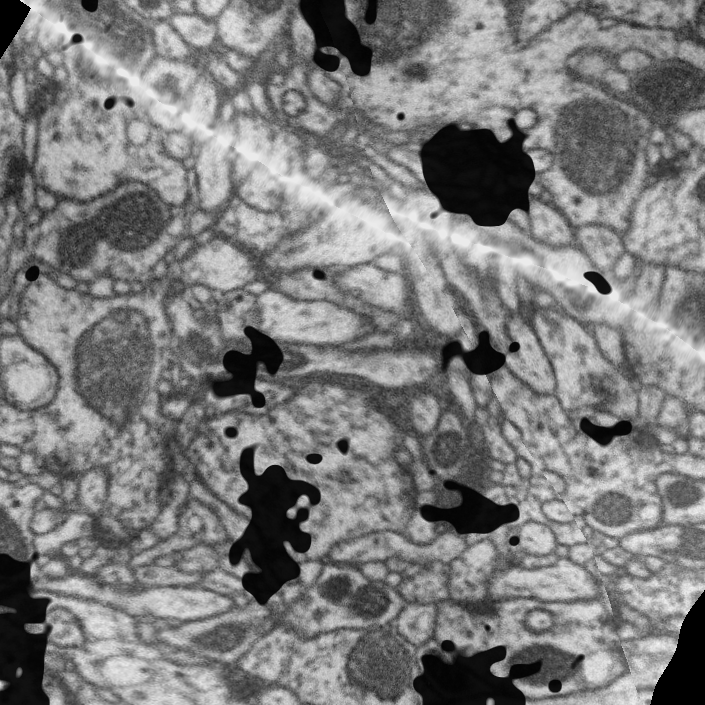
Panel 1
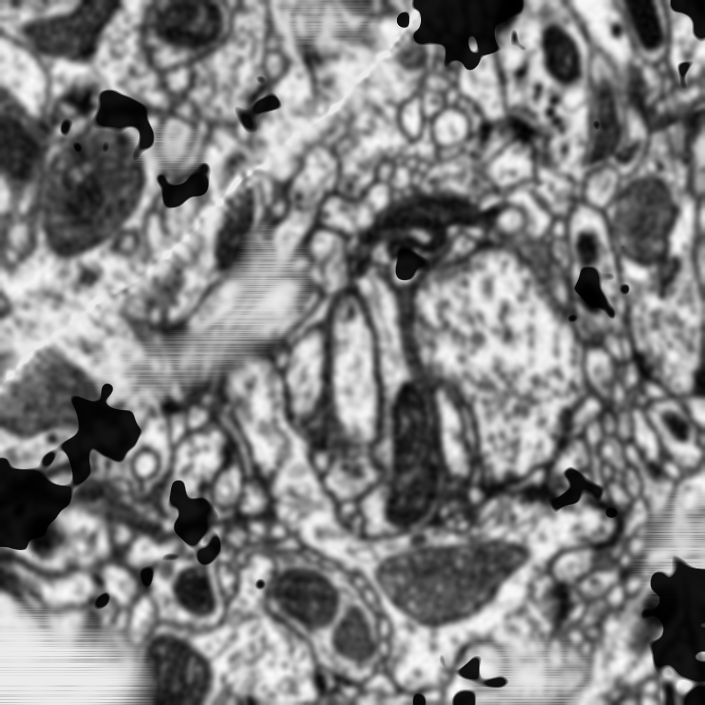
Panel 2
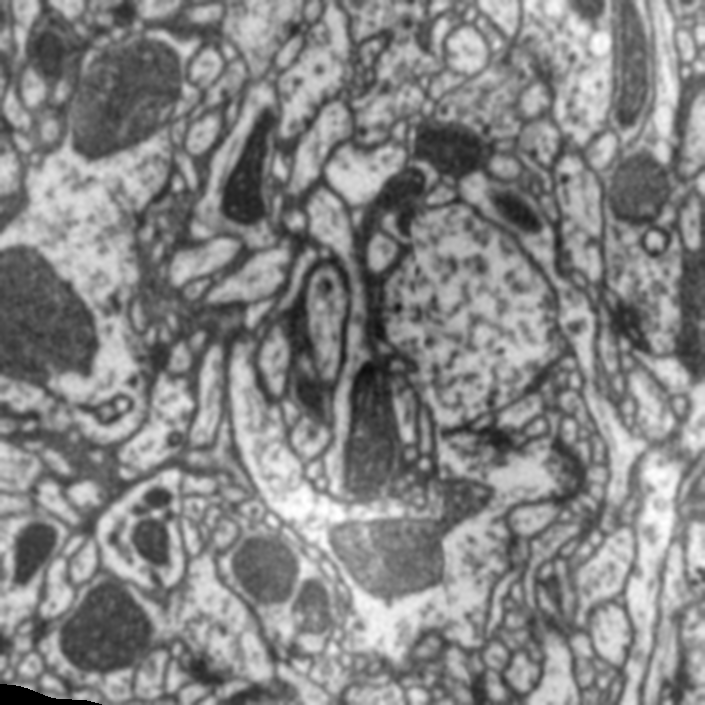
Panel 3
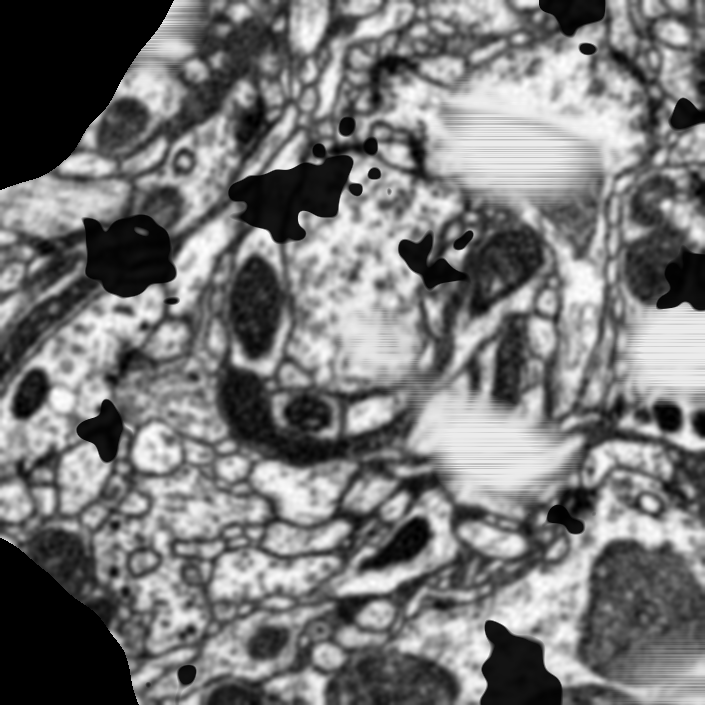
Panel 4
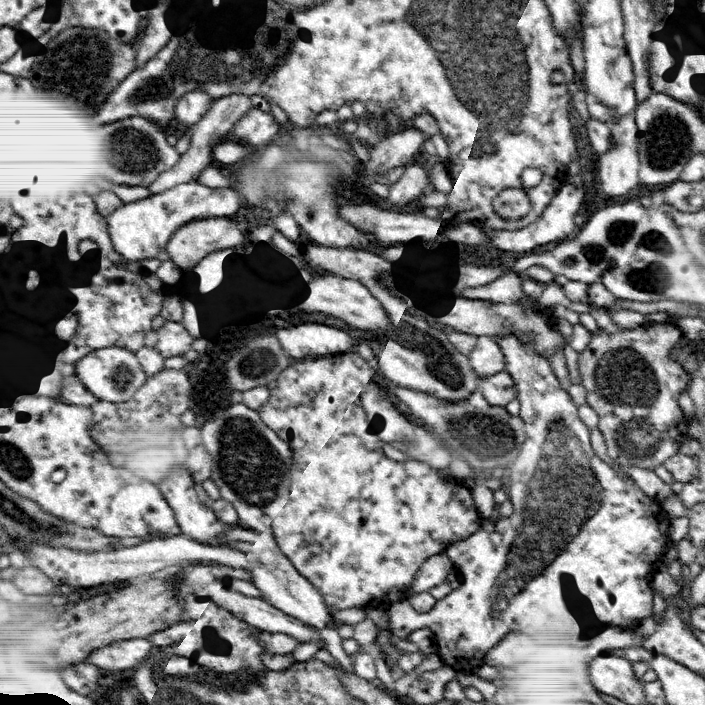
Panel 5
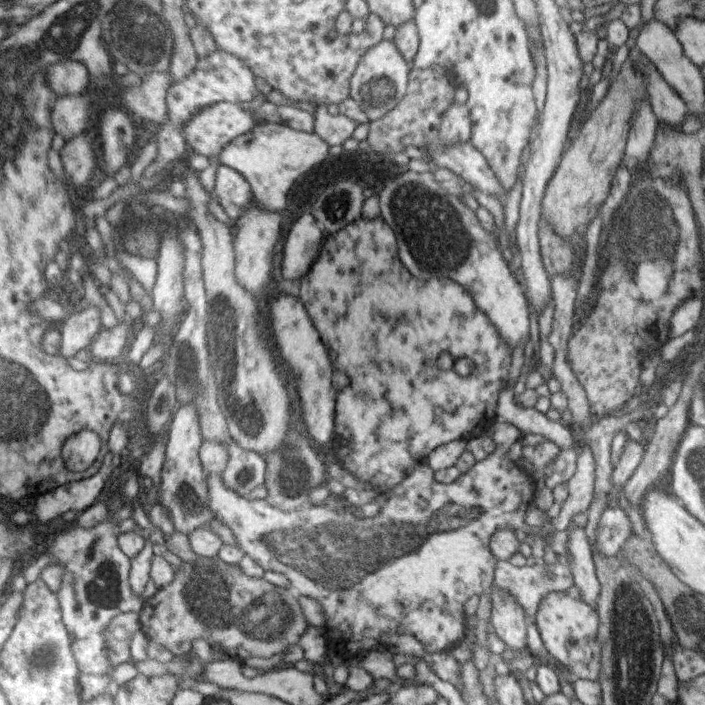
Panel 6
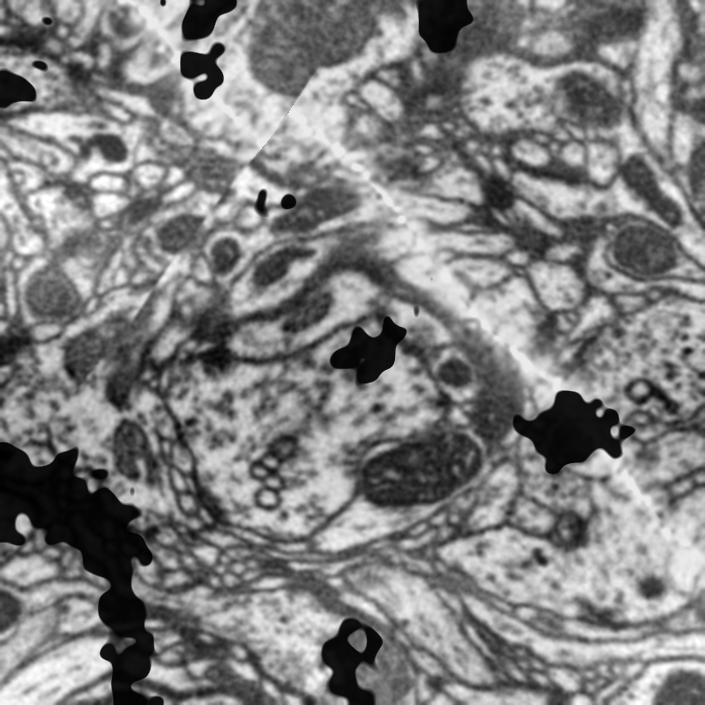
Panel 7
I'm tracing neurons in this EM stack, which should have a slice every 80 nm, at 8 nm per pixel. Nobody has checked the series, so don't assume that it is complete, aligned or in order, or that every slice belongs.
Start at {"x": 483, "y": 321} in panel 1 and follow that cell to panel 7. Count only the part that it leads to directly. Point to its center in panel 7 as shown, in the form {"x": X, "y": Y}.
{"x": 559, "y": 285}

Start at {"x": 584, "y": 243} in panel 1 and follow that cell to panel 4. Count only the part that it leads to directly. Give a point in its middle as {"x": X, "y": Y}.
{"x": 327, "y": 655}

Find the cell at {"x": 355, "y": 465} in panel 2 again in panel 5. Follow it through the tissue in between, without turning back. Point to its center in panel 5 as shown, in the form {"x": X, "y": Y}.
{"x": 488, "y": 359}

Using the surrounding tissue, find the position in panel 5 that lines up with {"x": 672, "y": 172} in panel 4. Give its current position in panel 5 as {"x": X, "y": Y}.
{"x": 664, "y": 455}

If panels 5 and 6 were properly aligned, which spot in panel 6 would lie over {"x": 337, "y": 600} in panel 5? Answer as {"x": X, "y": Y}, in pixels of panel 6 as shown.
{"x": 499, "y": 367}

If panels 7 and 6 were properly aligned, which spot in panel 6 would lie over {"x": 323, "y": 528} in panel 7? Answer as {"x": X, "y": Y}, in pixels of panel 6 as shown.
{"x": 494, "y": 309}

